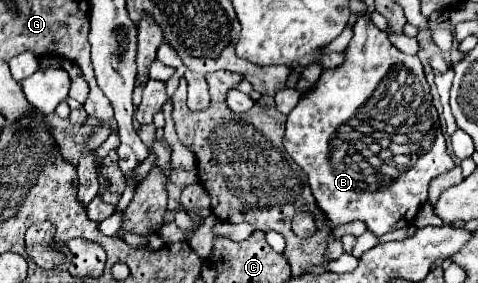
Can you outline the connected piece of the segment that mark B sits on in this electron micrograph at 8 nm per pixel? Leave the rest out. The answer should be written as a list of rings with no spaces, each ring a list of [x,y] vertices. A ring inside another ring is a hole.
[[[360,16],[354,24],[354,38],[350,40],[350,44],[346,48],[346,62],[338,70],[322,72],[322,76],[320,76],[318,84],[314,86],[314,90],[310,94],[306,94],[304,98],[300,98],[298,106],[288,114],[286,134],[284,134],[284,148],[286,148],[288,156],[306,172],[308,184],[312,188],[312,196],[314,196],[318,208],[324,212],[330,226],[344,226],[344,224],[350,224],[350,222],[364,222],[366,230],[372,232],[374,236],[382,236],[386,232],[392,232],[392,230],[398,230],[398,228],[404,228],[408,224],[412,224],[412,220],[418,214],[420,206],[428,198],[428,182],[432,178],[436,178],[438,174],[444,174],[444,172],[454,168],[454,160],[446,150],[444,134],[442,134],[442,128],[440,128],[440,122],[438,122],[438,112],[432,104],[430,86],[424,78],[424,70],[422,70],[420,60],[416,56],[408,56],[408,54],[400,52],[398,48],[394,48],[390,44],[388,36],[384,32],[380,32],[374,24],[366,26],[366,16]]]

